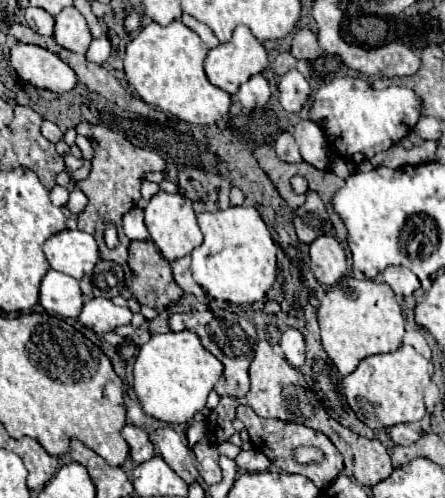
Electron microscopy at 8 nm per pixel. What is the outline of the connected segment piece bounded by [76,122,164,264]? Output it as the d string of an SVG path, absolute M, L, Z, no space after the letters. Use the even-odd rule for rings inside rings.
M82 122L82 124L76 126L76 132L82 134L84 138L88 138L88 142L92 142L92 148L94 148L92 172L88 174L86 180L76 182L76 188L80 188L90 200L88 206L84 208L84 212L78 214L78 228L84 230L84 232L90 232L96 238L102 260L112 260L116 264L126 264L130 240L122 232L122 216L136 206L134 198L140 198L140 178L146 172L164 170L164 160L152 150L136 148L124 136L112 132L106 126L92 126L88 122ZM108 224L114 224L116 230L118 230L118 246L116 248L108 248L106 242L104 242L102 228L106 228Z

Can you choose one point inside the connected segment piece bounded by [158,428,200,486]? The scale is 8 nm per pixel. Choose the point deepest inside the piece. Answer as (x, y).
(178, 456)

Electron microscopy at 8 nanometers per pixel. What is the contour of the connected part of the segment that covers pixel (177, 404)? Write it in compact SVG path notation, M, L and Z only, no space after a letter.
M194 332L154 334L136 356L134 392L146 414L168 424L186 424L206 406L206 398L220 376L222 364L200 344Z

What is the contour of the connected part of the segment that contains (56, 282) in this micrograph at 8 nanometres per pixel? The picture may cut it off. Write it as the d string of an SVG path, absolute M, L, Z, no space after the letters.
M48 270L40 286L40 304L48 314L76 318L82 310L82 302L84 298L76 278L58 270Z

